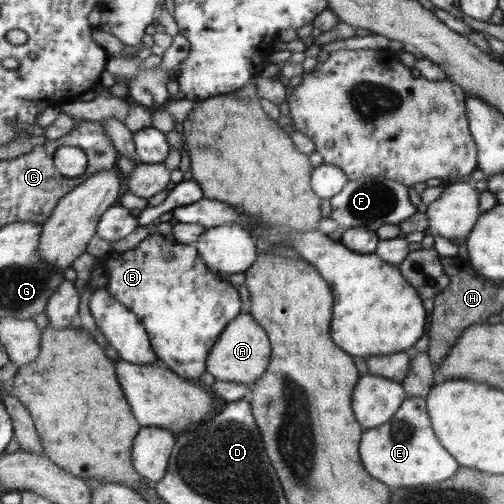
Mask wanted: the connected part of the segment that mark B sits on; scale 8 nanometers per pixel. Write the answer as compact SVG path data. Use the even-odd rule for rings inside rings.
M160 233L148 235L137 244L136 248L124 252L111 252L102 260L108 271L106 288L122 304L136 313L144 328L150 332L152 346L158 354L158 360L188 380L202 376L207 369L206 358L210 348L218 342L219 336L227 328L227 324L240 314L240 294L232 283L218 278L216 272L208 268L203 257L198 256L198 249L188 244L175 243Z

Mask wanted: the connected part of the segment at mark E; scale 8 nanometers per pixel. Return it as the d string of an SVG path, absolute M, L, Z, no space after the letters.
M407 398L395 412L394 418L363 433L364 444L359 444L359 456L364 456L368 472L372 472L376 480L384 480L384 484L388 484L390 488L442 482L458 470L458 462L446 452L446 448L436 438L424 398Z

